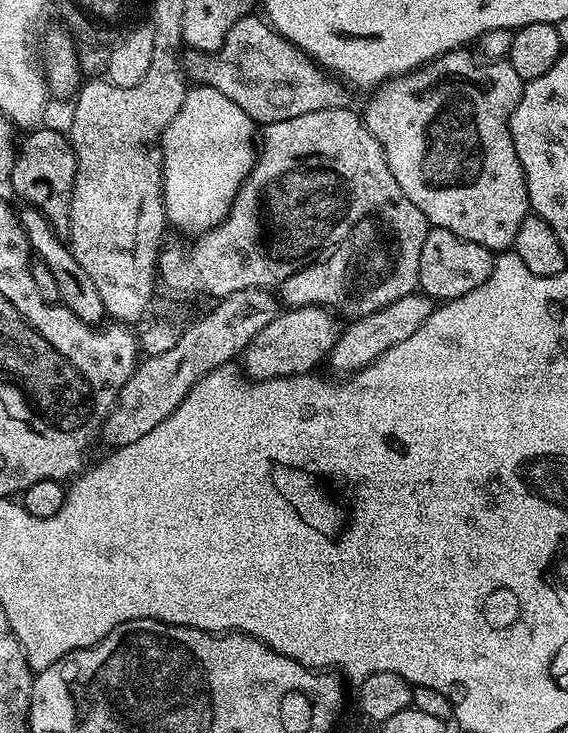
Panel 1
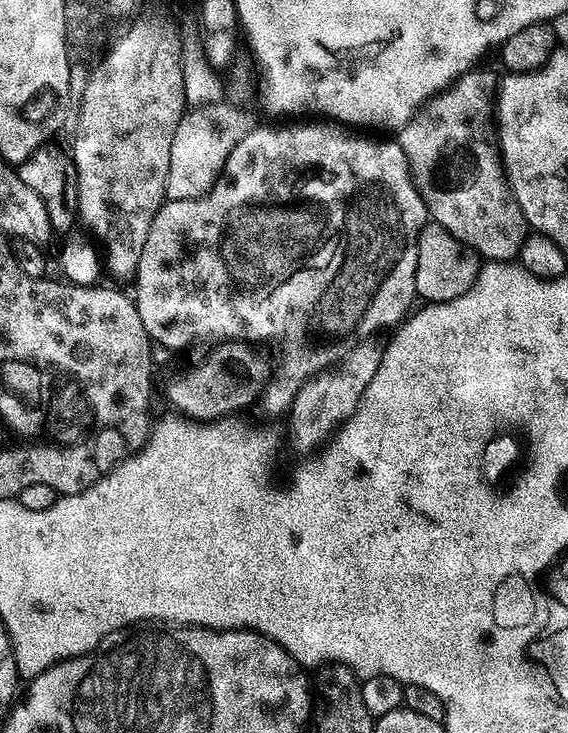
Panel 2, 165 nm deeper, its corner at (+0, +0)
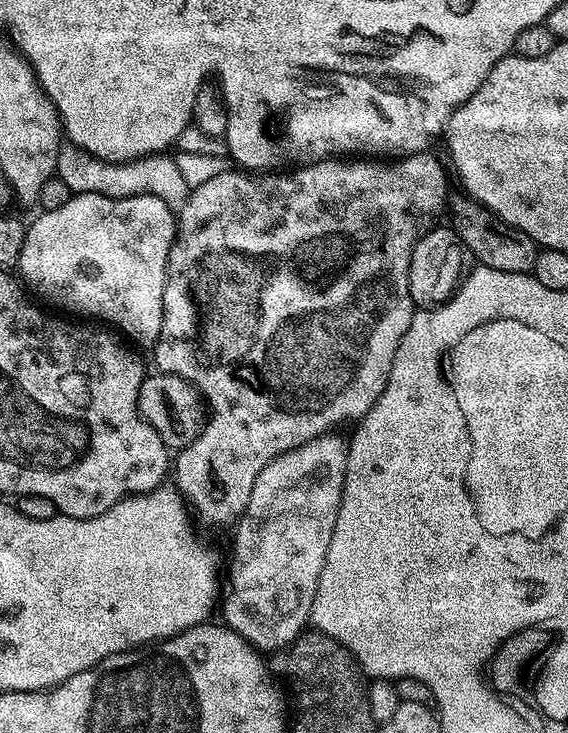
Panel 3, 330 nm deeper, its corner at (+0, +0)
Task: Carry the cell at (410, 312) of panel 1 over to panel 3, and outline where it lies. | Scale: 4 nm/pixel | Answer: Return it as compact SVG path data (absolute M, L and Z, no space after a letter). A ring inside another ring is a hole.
M335 431L325 432L323 435L315 436L312 440L307 440L302 446L291 448L288 452L276 456L270 463L264 467L254 478L254 486L250 490L250 502L246 502L244 513L235 521L236 537L232 540L232 561L228 564L228 580L232 583L232 593L228 597L223 597L222 608L224 604L223 623L236 631L242 639L247 640L253 648L265 650L264 648L287 649L297 636L305 631L304 623L309 623L312 616L312 602L316 597L318 588L318 578L324 569L324 563L328 560L328 546L330 538L334 534L334 526L338 518L340 509L340 498L344 489L344 479L348 469L348 440L345 437L335 436Z

